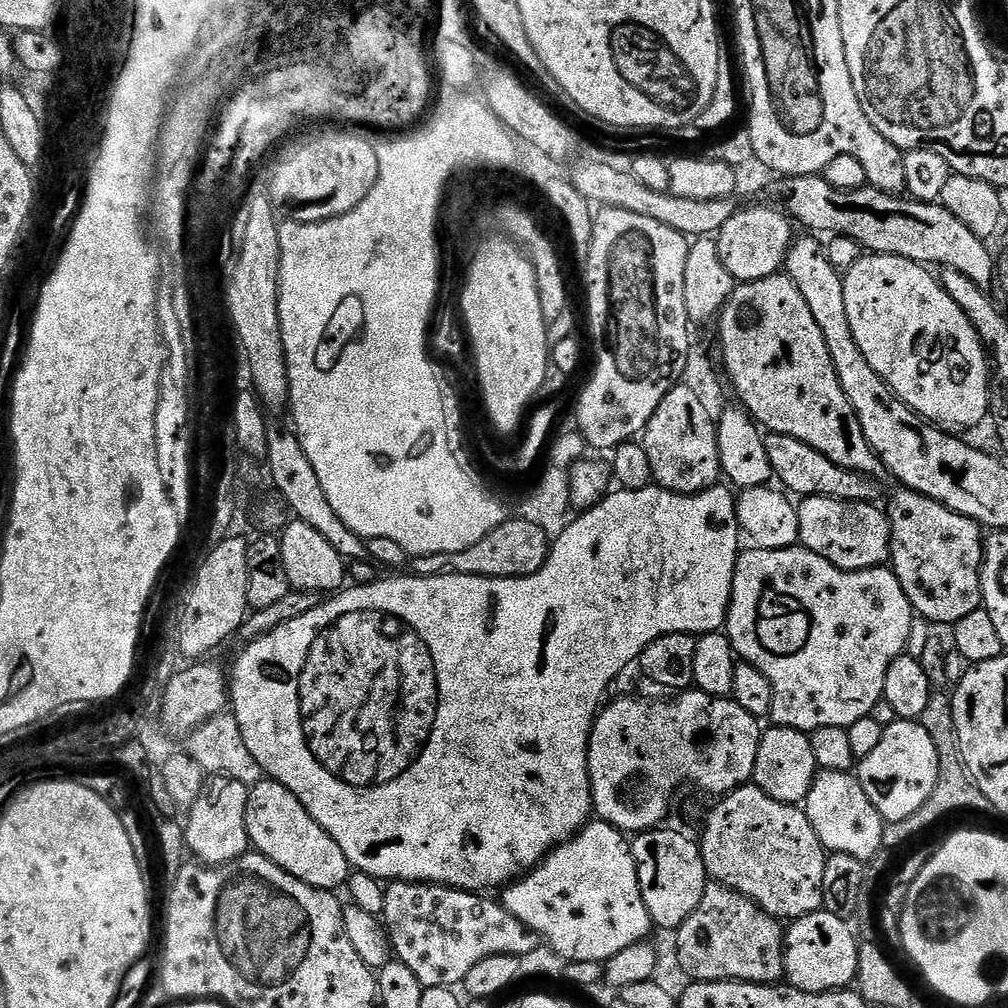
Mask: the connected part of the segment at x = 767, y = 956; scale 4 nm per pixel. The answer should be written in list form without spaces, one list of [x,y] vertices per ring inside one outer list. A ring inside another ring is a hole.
[[[715,882],[709,883],[707,890],[702,894],[702,902],[698,902],[698,910],[694,910],[694,914],[690,914],[690,918],[686,918],[686,922],[678,929],[675,929],[677,938],[677,954],[681,966],[686,970],[686,974],[691,976],[693,981],[701,980],[744,980],[747,984],[779,984],[785,979],[784,974],[784,933],[781,921],[771,916],[750,898],[746,898],[740,892],[735,892],[732,888],[726,887],[724,884]]]

